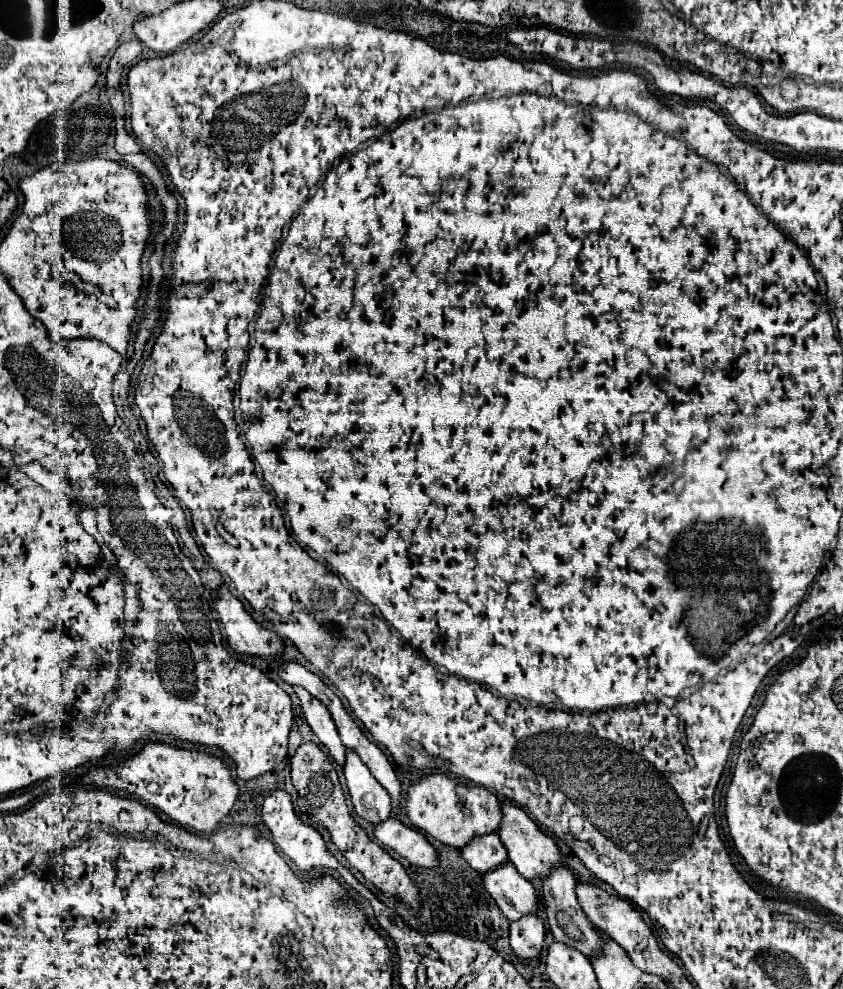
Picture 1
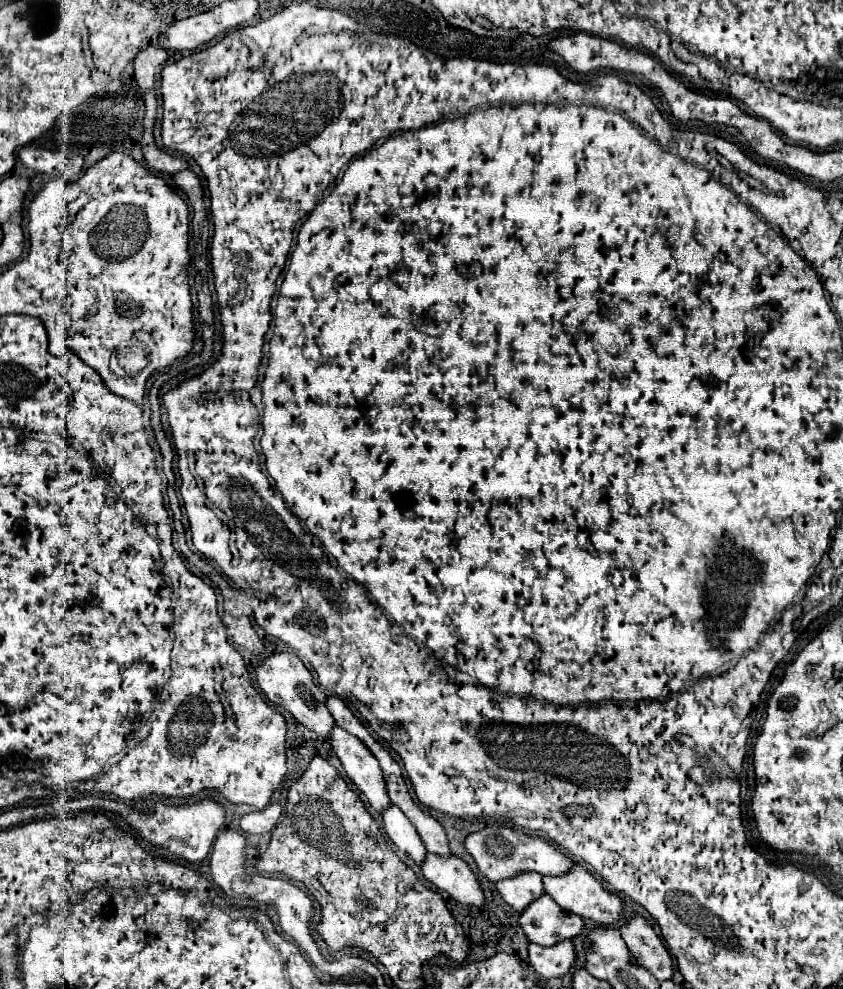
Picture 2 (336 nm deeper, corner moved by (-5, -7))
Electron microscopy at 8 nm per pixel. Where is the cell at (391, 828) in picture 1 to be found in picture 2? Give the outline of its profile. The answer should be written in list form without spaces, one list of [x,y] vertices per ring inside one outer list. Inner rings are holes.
[[[427,852],[421,864],[421,872],[431,884],[447,892],[457,902],[467,904],[467,906],[485,904],[485,896],[475,874],[469,870],[469,866],[461,858],[437,856],[433,852]]]

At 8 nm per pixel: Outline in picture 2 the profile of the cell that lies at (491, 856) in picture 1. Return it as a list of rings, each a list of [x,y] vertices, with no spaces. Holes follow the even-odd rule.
[[[521,872],[509,880],[499,880],[495,886],[501,898],[517,912],[521,912],[527,904],[545,894],[541,874],[535,872]]]

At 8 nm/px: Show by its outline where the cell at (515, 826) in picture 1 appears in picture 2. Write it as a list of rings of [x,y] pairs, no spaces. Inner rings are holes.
[[[573,864],[573,868],[569,868],[569,872],[565,872],[565,876],[543,876],[543,886],[545,892],[565,910],[571,914],[577,914],[581,918],[593,920],[595,926],[607,926],[611,922],[617,922],[619,918],[623,918],[623,906],[621,900],[607,892],[601,882],[583,866]]]

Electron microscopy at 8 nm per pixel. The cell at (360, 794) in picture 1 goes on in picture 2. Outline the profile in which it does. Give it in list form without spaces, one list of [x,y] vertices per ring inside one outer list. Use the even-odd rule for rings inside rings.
[[[389,806],[389,808],[385,808],[385,812],[381,812],[381,818],[383,818],[383,828],[385,828],[389,840],[401,852],[407,852],[415,864],[421,864],[425,858],[425,846],[417,834],[415,826],[405,818],[405,814],[399,812],[395,806]]]

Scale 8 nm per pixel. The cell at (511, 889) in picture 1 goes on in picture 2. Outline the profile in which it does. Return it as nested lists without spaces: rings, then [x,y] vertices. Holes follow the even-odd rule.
[[[547,894],[533,900],[521,914],[519,924],[529,942],[539,946],[553,946],[561,940],[573,938],[583,930],[583,918],[567,914]]]

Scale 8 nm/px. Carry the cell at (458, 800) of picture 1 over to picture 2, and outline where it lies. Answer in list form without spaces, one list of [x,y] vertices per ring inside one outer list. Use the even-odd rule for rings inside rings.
[[[489,826],[483,828],[475,834],[469,834],[465,838],[465,850],[473,856],[479,872],[483,876],[487,876],[491,882],[499,882],[503,878],[515,876],[519,872],[539,872],[539,874],[563,874],[569,870],[569,866],[573,864],[565,854],[561,854],[561,850],[551,844],[549,840],[541,838],[541,836],[529,836],[521,830],[513,830],[507,826]]]

